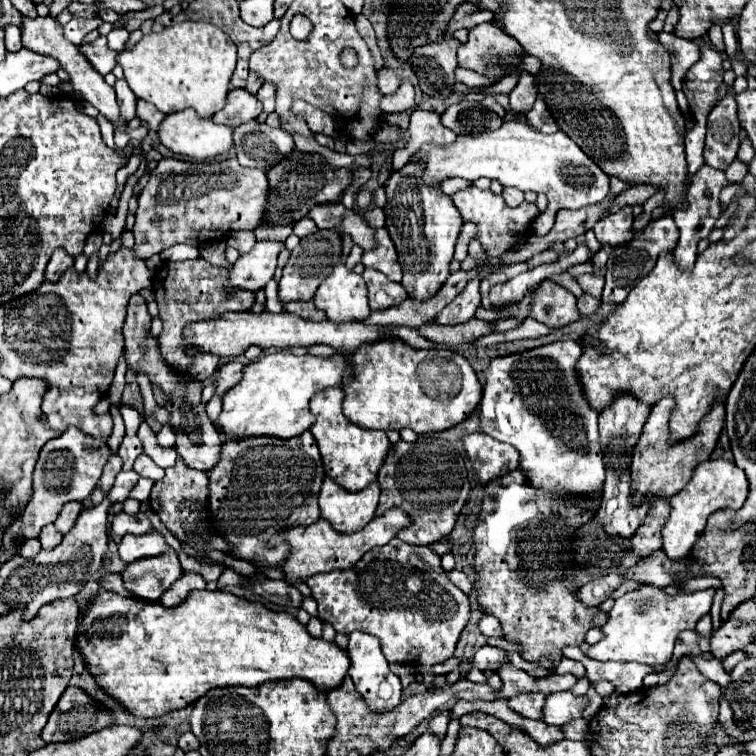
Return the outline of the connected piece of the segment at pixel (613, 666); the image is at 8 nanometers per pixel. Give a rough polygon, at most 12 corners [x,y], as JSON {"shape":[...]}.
{"shape":[[601,663],[587,669],[591,681],[607,679],[615,691],[643,687],[657,673],[641,663]]}

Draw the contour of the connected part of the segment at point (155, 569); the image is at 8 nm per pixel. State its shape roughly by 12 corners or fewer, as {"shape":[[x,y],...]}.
{"shape":[[173,549],[133,561],[121,573],[139,599],[159,601],[179,579]]}

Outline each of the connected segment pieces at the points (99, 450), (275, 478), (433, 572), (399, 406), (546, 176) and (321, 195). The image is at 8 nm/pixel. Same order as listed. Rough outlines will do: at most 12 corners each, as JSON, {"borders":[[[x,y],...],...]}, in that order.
{"borders":[[[77,427],[47,441],[11,533],[35,539],[97,487],[111,451]],[[309,431],[223,443],[211,517],[237,559],[319,519],[325,479]],[[391,539],[305,581],[337,633],[423,675],[471,617],[441,559]],[[387,337],[347,357],[343,415],[445,431],[483,393],[469,361]],[[521,121],[427,143],[425,185],[461,177],[601,203],[605,175],[563,131]],[[293,149],[265,175],[263,225],[341,201],[349,169]]]}

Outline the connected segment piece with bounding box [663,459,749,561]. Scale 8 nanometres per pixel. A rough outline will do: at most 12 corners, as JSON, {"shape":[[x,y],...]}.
{"shape":[[731,461],[701,463],[671,497],[663,551],[689,557],[711,513],[741,509],[745,473]]}

